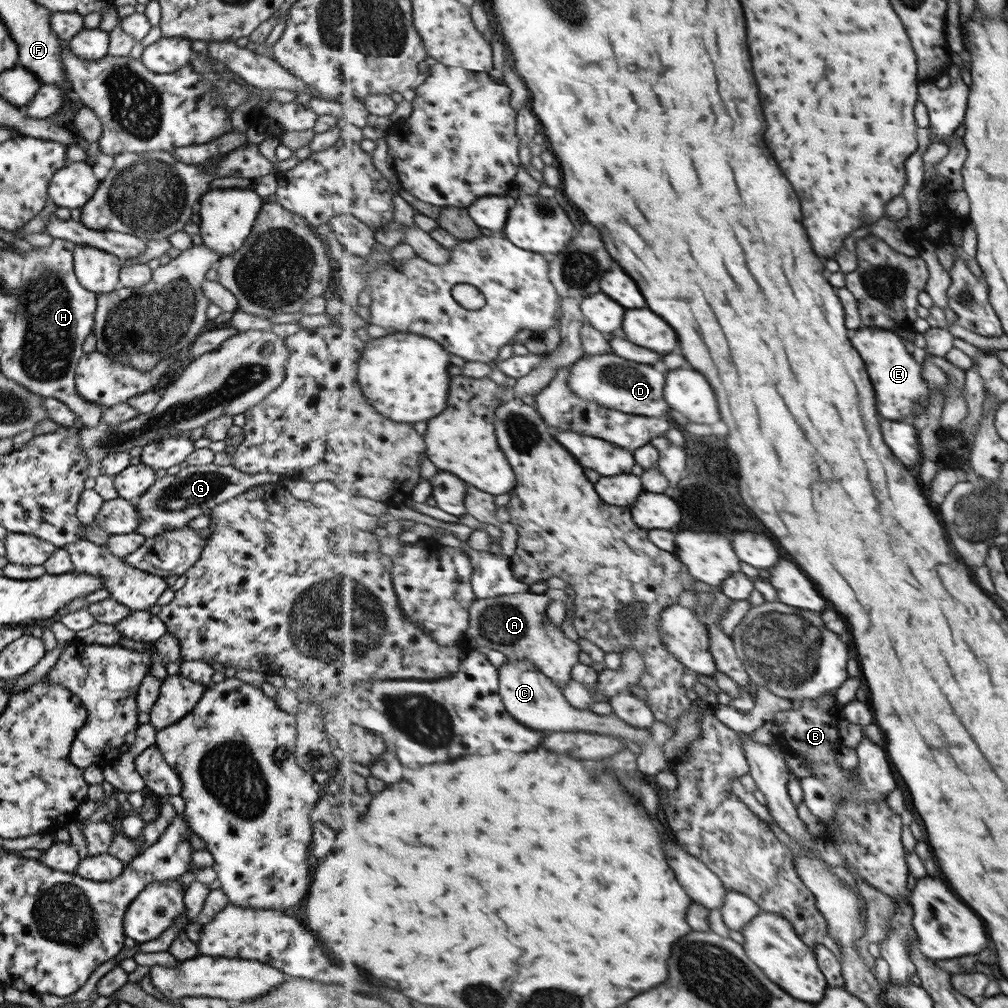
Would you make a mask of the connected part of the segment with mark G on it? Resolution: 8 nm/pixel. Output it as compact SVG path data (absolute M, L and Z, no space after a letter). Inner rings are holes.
M212 462L203 466L187 466L181 468L177 474L167 474L163 478L156 478L143 495L133 501L141 522L134 533L147 539L166 531L180 530L188 522L209 512L221 502L263 484L273 484L280 481L280 476L271 473L246 474L231 466L215 466Z

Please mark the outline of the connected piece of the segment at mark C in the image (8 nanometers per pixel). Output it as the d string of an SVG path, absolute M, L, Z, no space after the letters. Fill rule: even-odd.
M506 660L499 668L500 694L506 709L525 726L543 731L544 733L585 731L601 733L602 735L621 736L634 743L646 742L650 737L649 729L635 728L621 720L614 712L608 715L599 715L590 709L581 710L571 706L567 697L551 678L532 660Z

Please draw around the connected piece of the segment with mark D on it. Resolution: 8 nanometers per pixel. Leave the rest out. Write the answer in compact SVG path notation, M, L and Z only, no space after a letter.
M615 353L599 356L585 354L572 365L570 387L581 398L627 414L670 418L672 408L666 399L665 376L666 372L659 366L635 362Z

